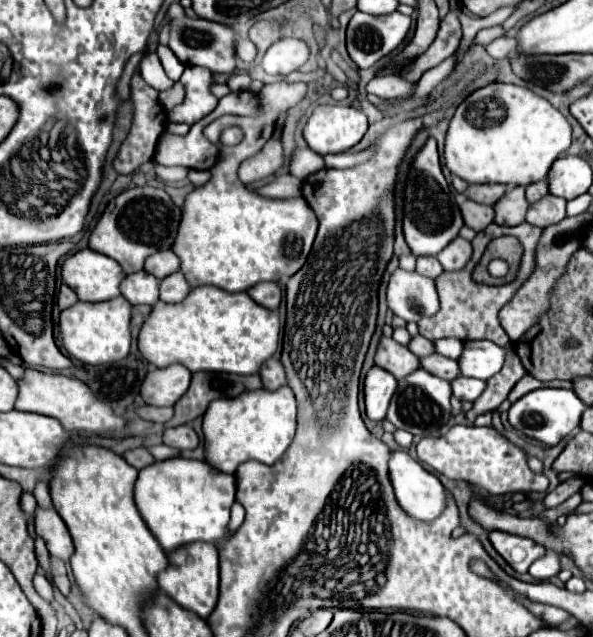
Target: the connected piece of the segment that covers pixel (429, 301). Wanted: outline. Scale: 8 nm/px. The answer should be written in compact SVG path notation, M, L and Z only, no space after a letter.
M398 269L388 283L388 307L404 321L420 321L438 311L438 293L432 279L418 275L416 271Z

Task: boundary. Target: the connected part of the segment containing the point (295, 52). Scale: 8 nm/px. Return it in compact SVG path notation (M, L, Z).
M278 39L268 47L268 51L262 57L262 69L268 75L288 75L296 71L300 65L308 59L308 47L300 39Z

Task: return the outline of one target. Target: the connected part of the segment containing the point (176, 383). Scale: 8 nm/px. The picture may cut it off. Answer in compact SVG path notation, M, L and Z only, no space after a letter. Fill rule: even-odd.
M184 365L152 369L140 387L140 395L148 405L172 407L190 387L190 379L192 373Z

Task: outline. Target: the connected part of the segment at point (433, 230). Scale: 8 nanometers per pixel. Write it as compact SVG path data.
M428 139L428 143L422 147L422 151L416 155L414 161L414 173L408 179L406 185L406 213L404 213L404 235L408 241L408 247L416 257L420 255L438 255L448 243L452 243L460 229L464 227L464 219L460 213L460 207L456 203L456 197L450 189L450 185L444 179L436 141Z

